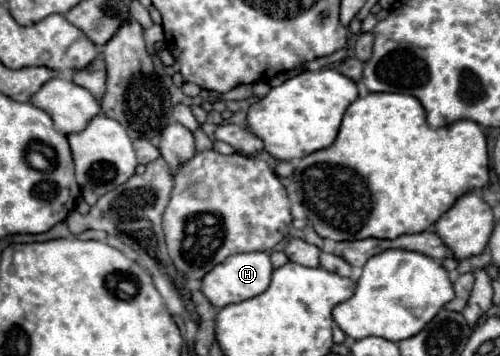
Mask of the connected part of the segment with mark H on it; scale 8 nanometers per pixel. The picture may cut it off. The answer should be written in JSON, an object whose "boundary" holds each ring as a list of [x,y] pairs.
{"boundary":[[[246,252],[246,254],[228,256],[224,264],[218,264],[216,268],[212,268],[212,272],[208,272],[202,278],[202,292],[216,308],[224,308],[234,302],[244,302],[248,298],[262,294],[268,288],[272,270],[274,268],[272,268],[268,252]]]}

